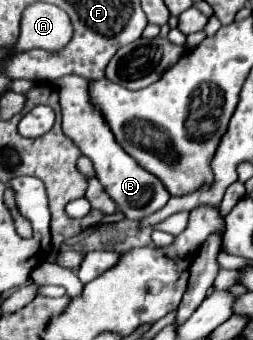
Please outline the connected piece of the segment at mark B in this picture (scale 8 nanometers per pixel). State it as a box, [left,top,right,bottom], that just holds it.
[54,76,170,220]

